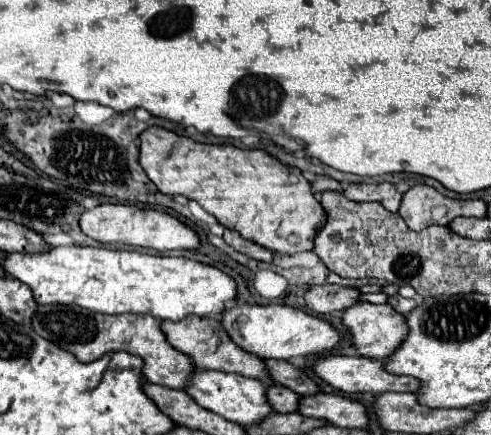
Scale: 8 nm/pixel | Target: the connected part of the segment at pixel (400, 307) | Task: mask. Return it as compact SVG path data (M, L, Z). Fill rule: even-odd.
M393 295L393 297L389 297L389 303L391 303L399 313L403 313L403 315L411 313L411 311L417 307L415 299L405 299L405 297L401 297L401 295Z

